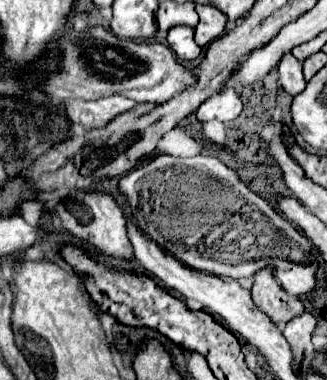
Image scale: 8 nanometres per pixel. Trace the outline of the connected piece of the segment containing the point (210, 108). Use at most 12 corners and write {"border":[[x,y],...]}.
{"border":[[223,90],[195,112],[199,122],[233,122],[241,114],[235,90]]}

